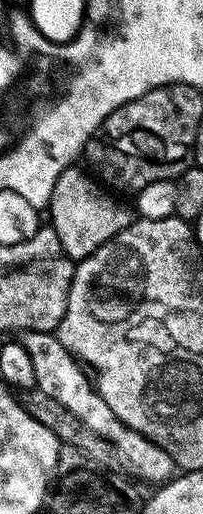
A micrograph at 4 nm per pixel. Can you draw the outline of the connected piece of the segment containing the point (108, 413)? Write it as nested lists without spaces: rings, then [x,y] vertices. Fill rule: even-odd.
[[[22,332],[19,340],[23,348],[31,355],[31,363],[35,366],[36,389],[51,395],[51,399],[59,399],[59,403],[63,403],[63,407],[67,407],[67,411],[71,411],[71,415],[75,415],[75,419],[83,419],[83,423],[87,423],[87,427],[91,427],[91,431],[95,431],[100,437],[111,442],[113,448],[117,450],[120,460],[122,462],[125,460],[143,480],[164,483],[174,476],[175,466],[171,455],[167,451],[163,451],[163,447],[159,447],[151,439],[139,435],[119,420],[115,411],[111,411],[111,407],[107,407],[107,399],[103,399],[103,395],[97,392],[90,374],[82,368],[78,358],[74,357],[67,347],[63,347],[56,332]]]

